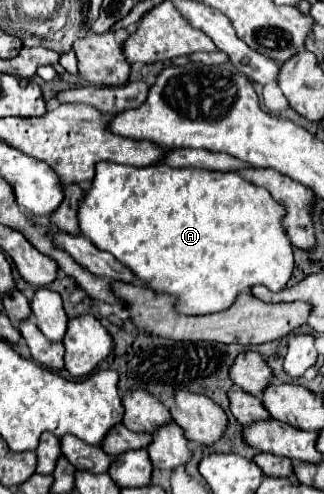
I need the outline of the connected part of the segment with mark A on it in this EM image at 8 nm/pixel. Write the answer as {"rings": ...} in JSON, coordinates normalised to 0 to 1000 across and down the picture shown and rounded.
{"rings":[[[330,326],[299,330],[281,379],[262,387],[256,403],[244,407],[244,423],[238,423],[244,464],[250,464],[256,480],[269,480],[293,500],[336,508],[367,532],[380,532],[392,545],[410,549],[410,557],[423,561],[429,573],[454,577],[454,585],[466,585],[472,593],[528,597],[540,605],[540,617],[534,617],[540,630],[577,634],[577,638],[633,638],[633,634],[688,630],[719,613],[731,593],[744,593],[781,577],[818,577],[836,589],[867,589],[880,581],[880,573],[892,569],[892,561],[904,553],[904,500],[873,468],[867,439],[873,439],[873,419],[849,403],[836,403],[830,387],[756,366],[731,350],[713,350],[713,346],[664,350],[664,346],[614,346],[614,342],[577,342],[577,338],[540,342],[540,338],[515,338],[503,330],[478,330],[478,334],[454,334],[454,338],[361,334],[361,330],[330,330]]]}

